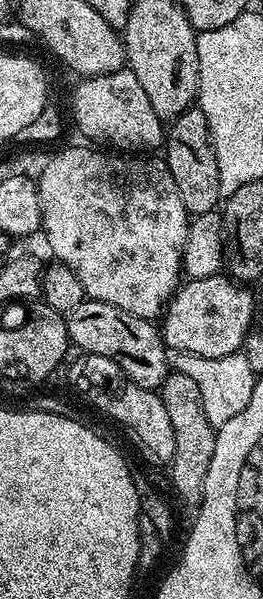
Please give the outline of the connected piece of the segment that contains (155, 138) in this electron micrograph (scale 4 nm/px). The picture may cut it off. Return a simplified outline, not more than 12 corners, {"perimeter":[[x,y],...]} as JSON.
{"perimeter":[[127,69],[79,80],[72,115],[87,142],[152,153],[166,139]]}

